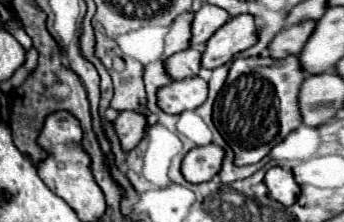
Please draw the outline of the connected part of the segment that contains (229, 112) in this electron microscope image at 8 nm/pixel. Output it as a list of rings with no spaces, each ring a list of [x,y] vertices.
[[[299,56],[275,58],[237,58],[231,64],[223,92],[213,106],[213,122],[235,152],[235,164],[255,164],[263,160],[275,144],[301,126],[299,84],[305,76],[299,72]]]

